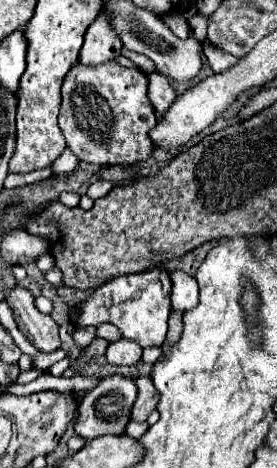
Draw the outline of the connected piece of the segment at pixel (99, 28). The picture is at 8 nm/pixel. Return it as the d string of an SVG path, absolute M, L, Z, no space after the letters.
M96 16L96 20L90 24L84 36L84 46L80 50L80 62L82 64L102 64L108 60L114 60L120 54L120 36L108 28L108 20L104 16Z

